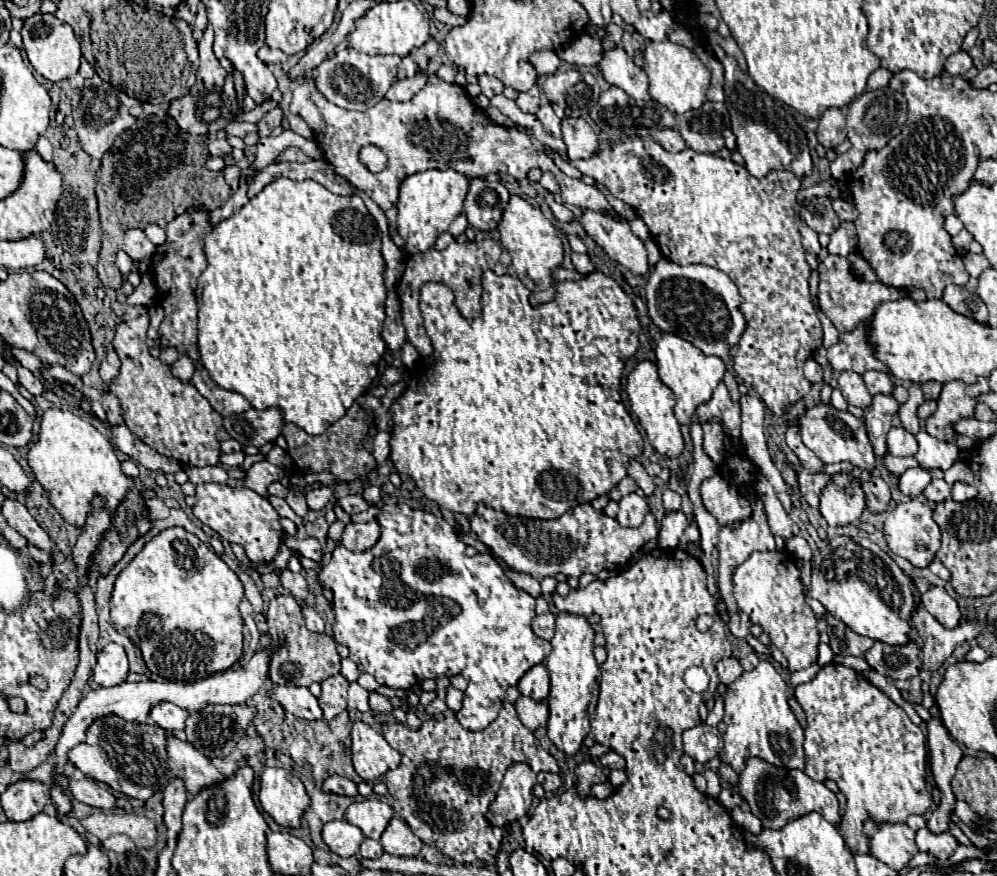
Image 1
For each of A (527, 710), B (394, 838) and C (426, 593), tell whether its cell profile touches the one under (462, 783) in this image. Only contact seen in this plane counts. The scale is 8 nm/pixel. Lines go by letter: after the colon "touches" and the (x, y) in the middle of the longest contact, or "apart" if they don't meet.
A: touches (521, 720)
B: touches (410, 828)
C: touches (482, 728)

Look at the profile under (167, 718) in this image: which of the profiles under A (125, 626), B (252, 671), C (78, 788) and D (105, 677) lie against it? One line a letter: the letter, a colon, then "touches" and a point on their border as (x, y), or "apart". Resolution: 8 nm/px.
A: apart
B: touches (169, 702)
C: apart
D: apart

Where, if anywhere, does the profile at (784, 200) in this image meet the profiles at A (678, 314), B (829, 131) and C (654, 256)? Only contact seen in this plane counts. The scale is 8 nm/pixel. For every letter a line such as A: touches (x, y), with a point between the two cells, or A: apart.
A: touches (729, 278)
B: apart
C: touches (657, 246)

